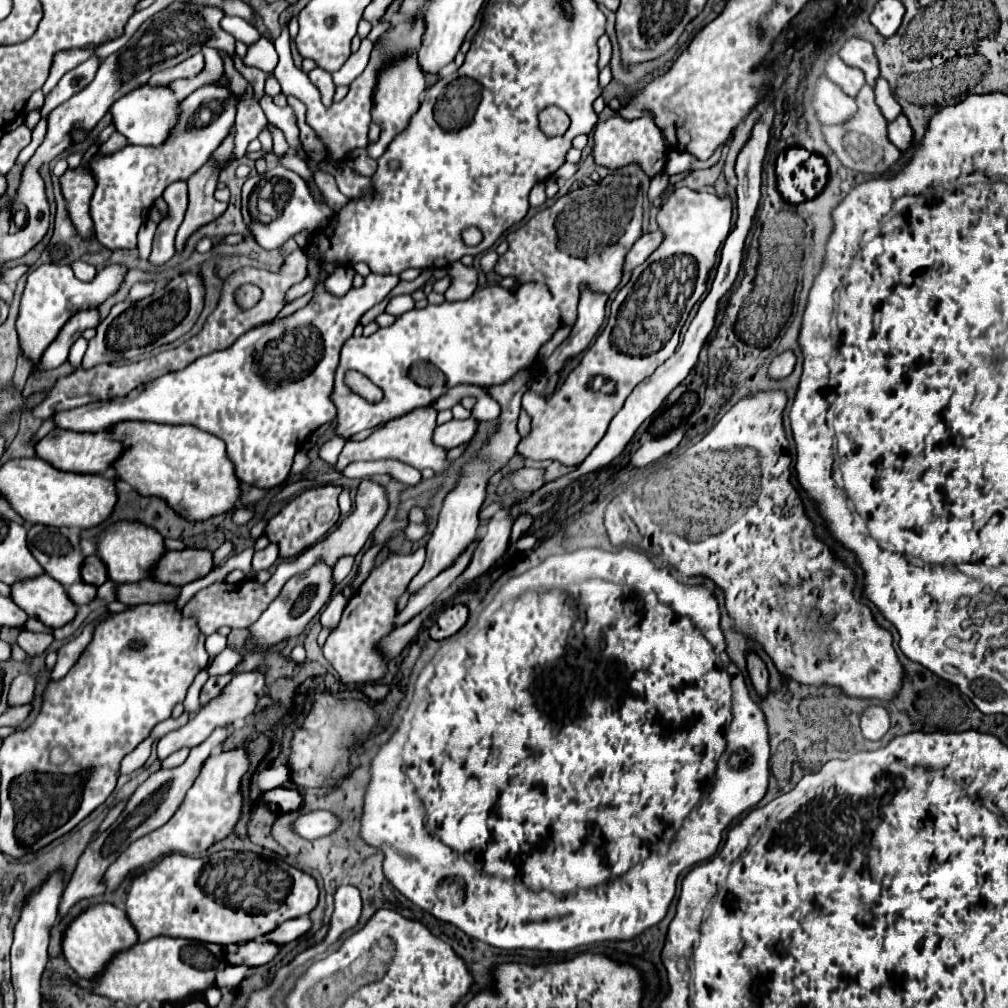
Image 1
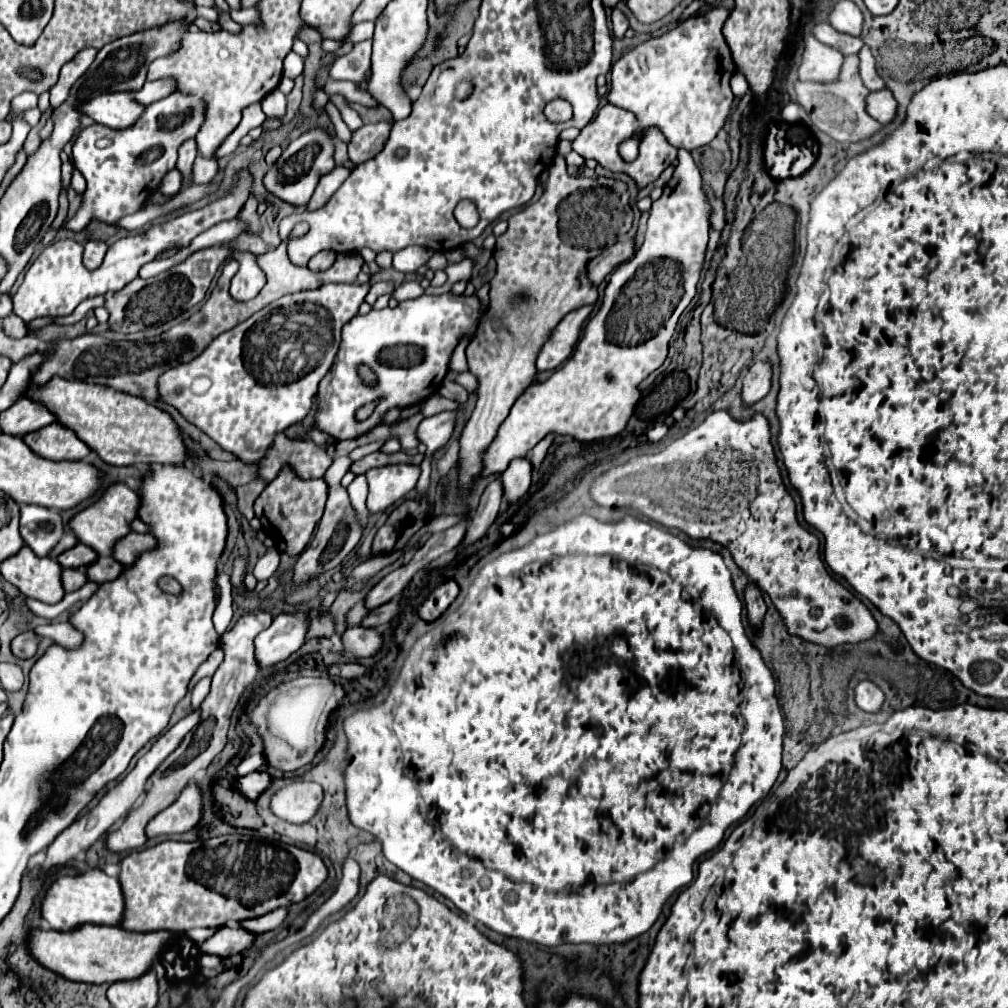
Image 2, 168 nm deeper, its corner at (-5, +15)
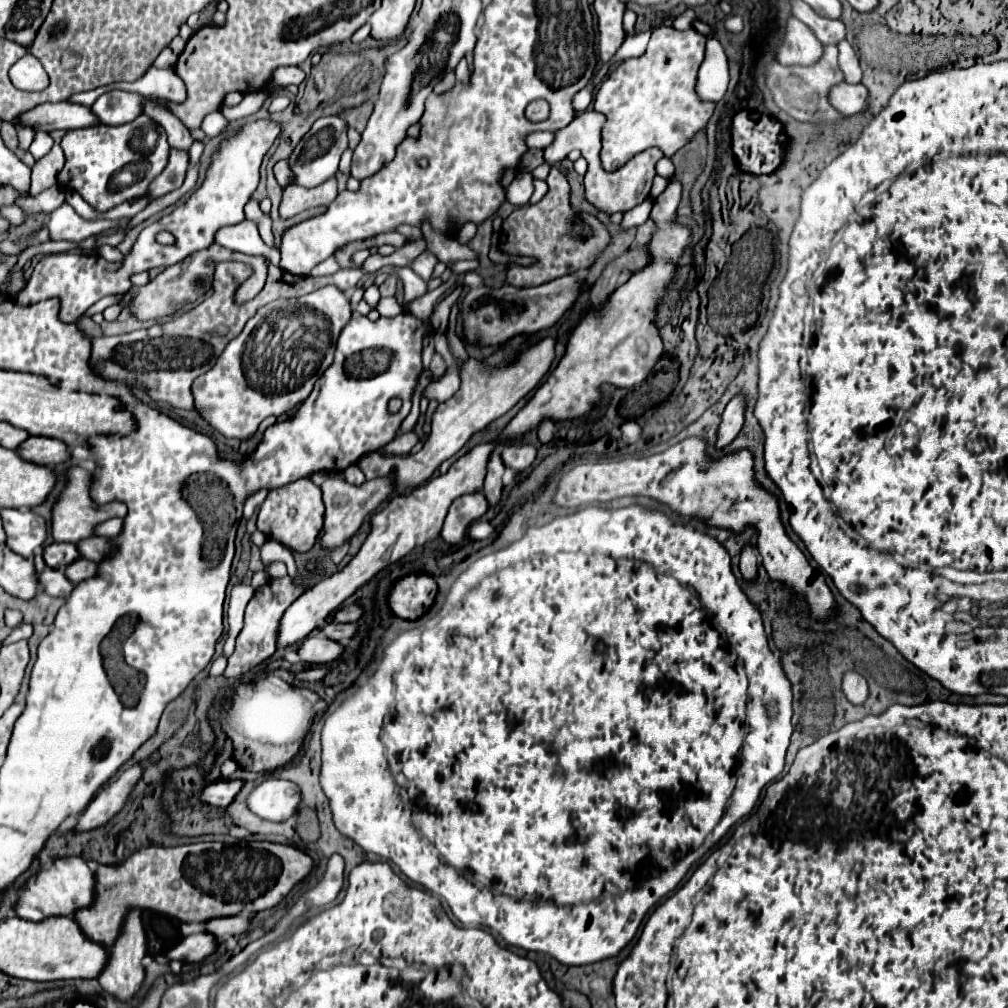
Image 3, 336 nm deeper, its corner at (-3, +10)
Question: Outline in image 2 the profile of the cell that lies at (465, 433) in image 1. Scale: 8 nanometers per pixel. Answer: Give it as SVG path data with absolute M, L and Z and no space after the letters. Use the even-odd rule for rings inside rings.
M438 413L434 417L422 419L422 423L416 429L416 437L420 443L426 445L426 459L432 459L432 453L446 445L446 441L452 435L454 429L454 417L456 413Z

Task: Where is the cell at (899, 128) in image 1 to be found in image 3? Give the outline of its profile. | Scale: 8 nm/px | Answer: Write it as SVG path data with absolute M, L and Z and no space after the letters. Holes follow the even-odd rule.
M840 84L838 90L832 92L834 108L838 108L846 116L854 116L868 108L868 90L862 84Z

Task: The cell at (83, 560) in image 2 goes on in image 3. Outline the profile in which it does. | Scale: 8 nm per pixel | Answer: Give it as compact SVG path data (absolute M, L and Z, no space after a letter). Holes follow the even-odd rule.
M54 542L52 546L44 548L44 562L54 570L64 568L64 566L76 562L78 558L80 558L80 552L78 552L76 544L58 544L58 542Z

